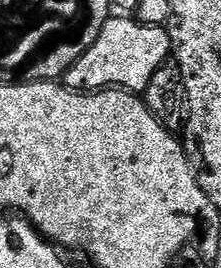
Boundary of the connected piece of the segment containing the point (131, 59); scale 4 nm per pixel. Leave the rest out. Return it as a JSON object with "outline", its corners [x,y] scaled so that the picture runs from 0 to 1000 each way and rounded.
{"outline":[[[502,67],[452,138],[434,138],[425,164],[389,187],[380,213],[362,213],[362,228],[344,228],[344,243],[326,243],[326,257],[290,284],[290,325],[339,347],[439,347],[502,332],[552,347],[643,347],[656,343],[670,302],[688,302],[688,287],[756,231],[765,205],[769,138],[733,101],[647,104],[606,90],[593,67]]]}

